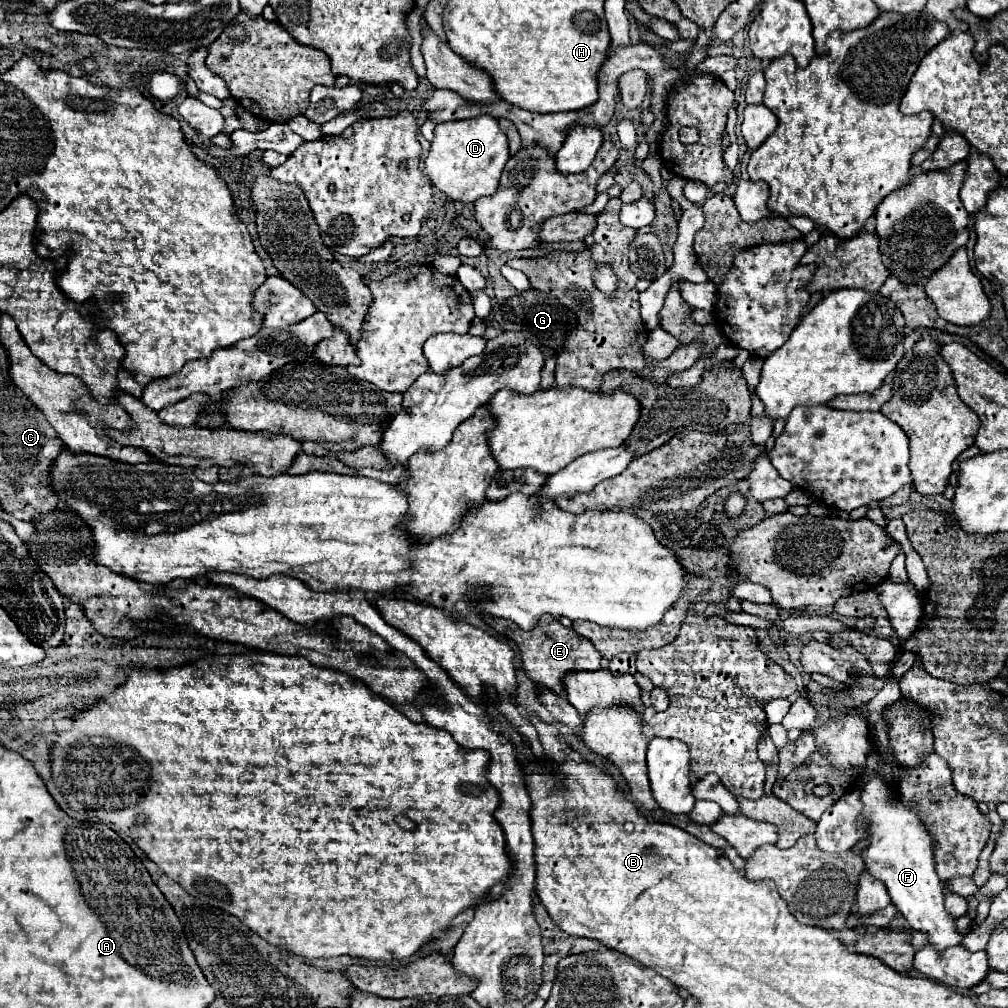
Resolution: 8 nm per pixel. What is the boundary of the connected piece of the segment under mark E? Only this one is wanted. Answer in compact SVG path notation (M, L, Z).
M545 616L543 620L539 620L539 624L531 632L523 632L521 628L515 628L515 624L511 624L509 620L493 620L493 628L519 646L519 652L523 658L523 670L527 672L527 676L537 686L547 688L555 694L565 692L563 678L569 672L591 672L601 668L599 664L601 654L595 650L591 640L579 636L571 628L565 628L559 620L551 620L551 616Z

